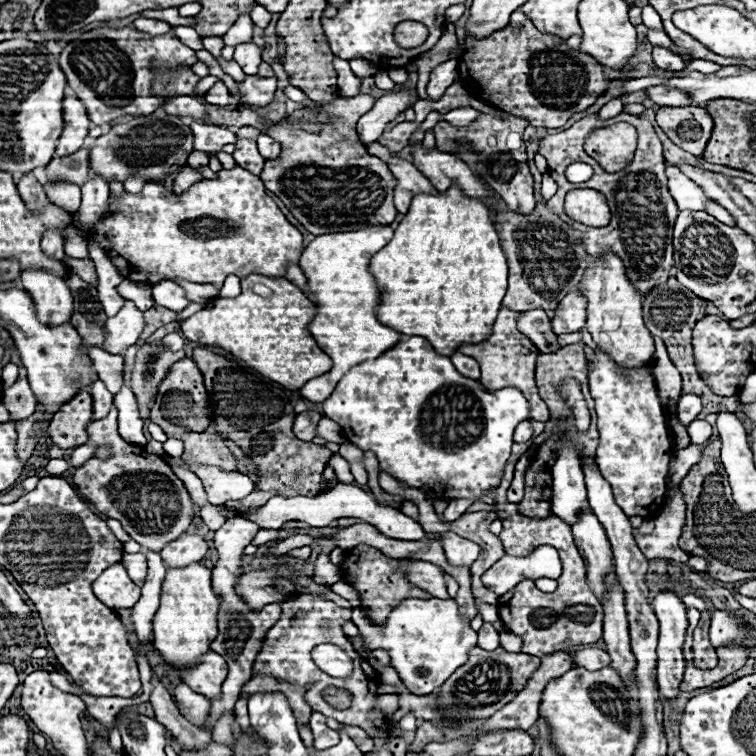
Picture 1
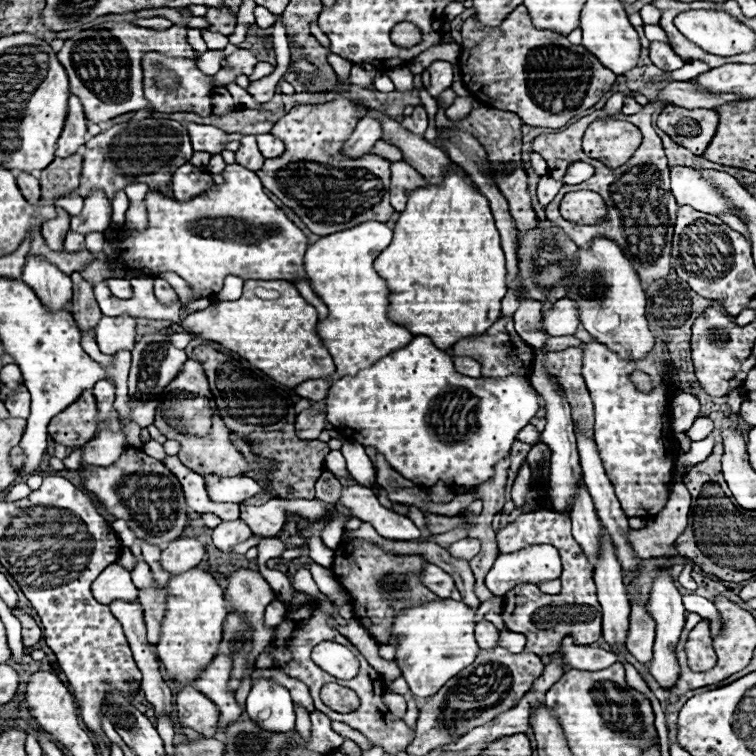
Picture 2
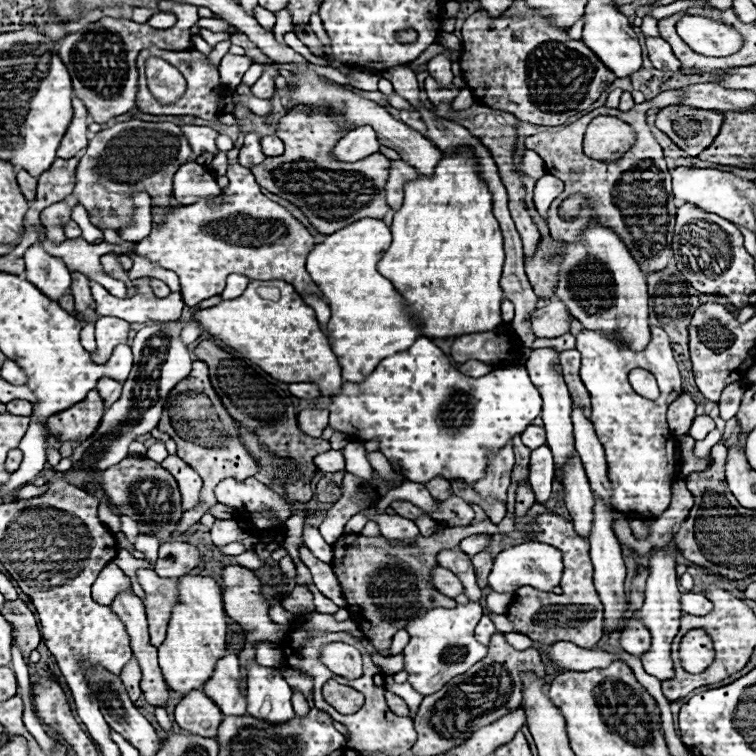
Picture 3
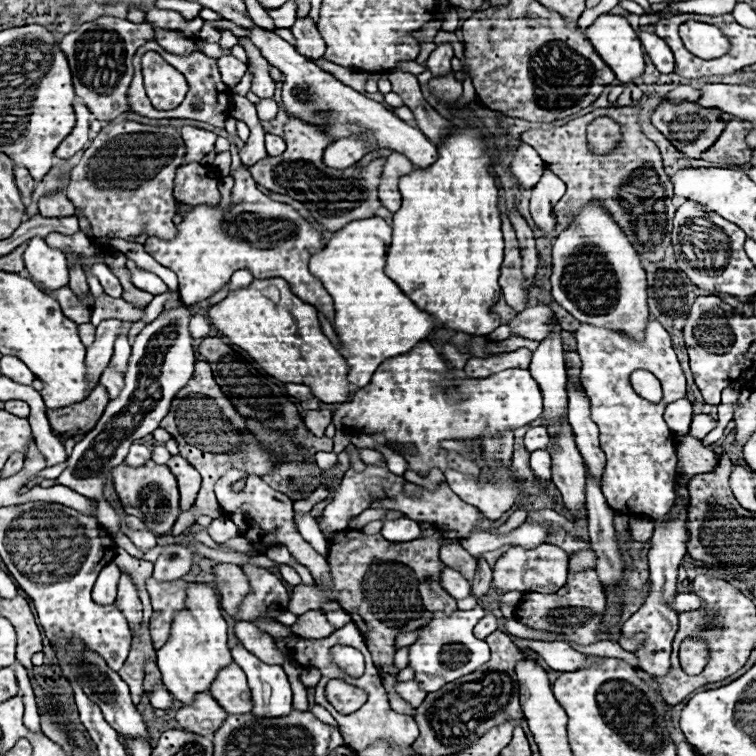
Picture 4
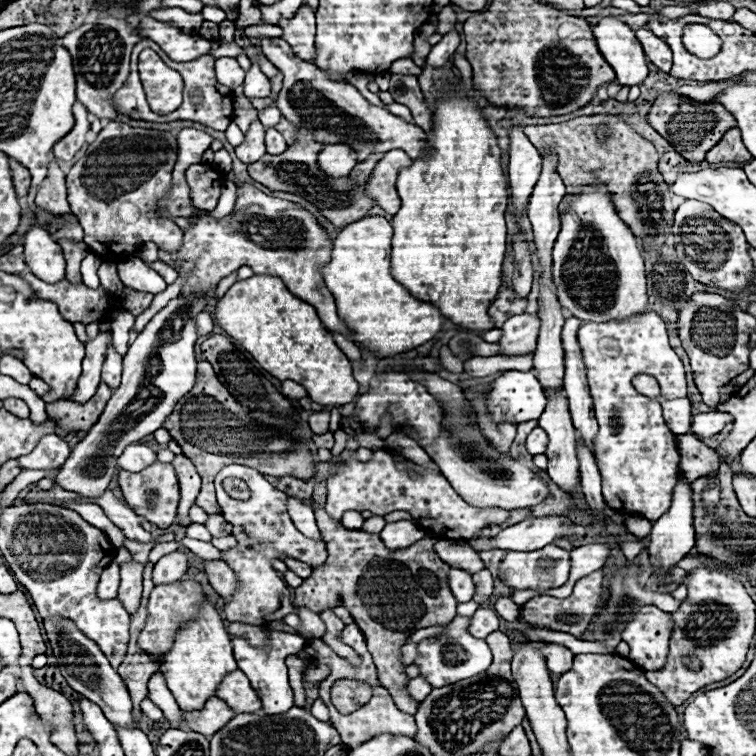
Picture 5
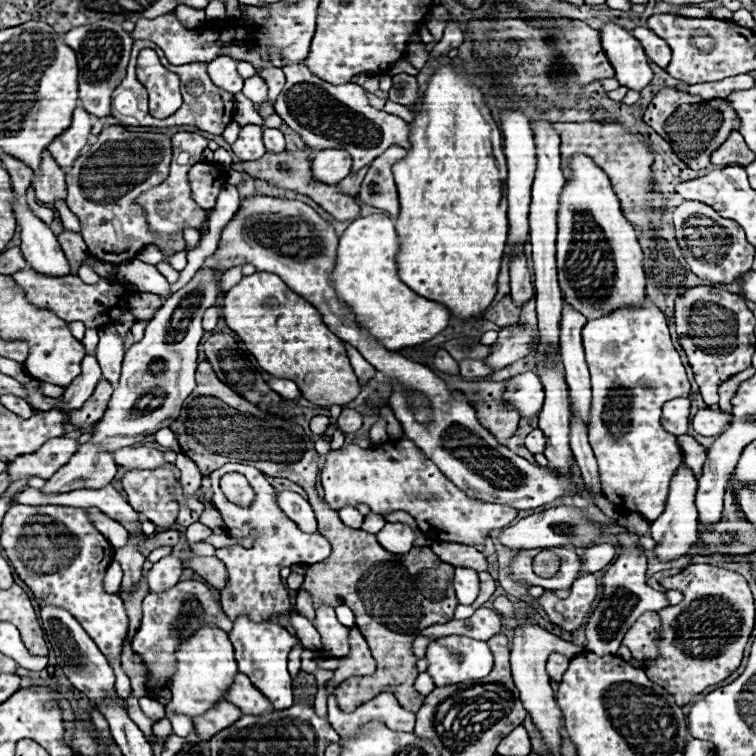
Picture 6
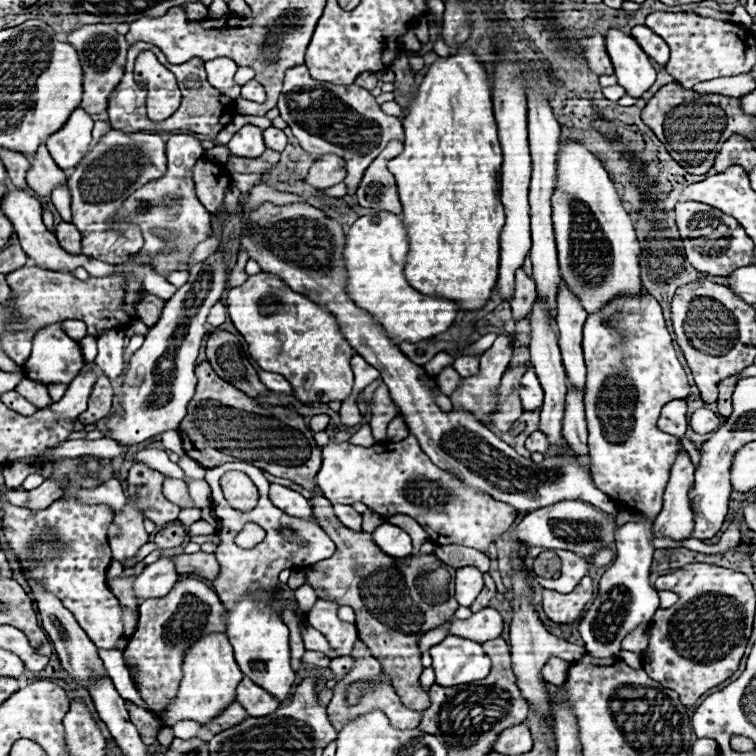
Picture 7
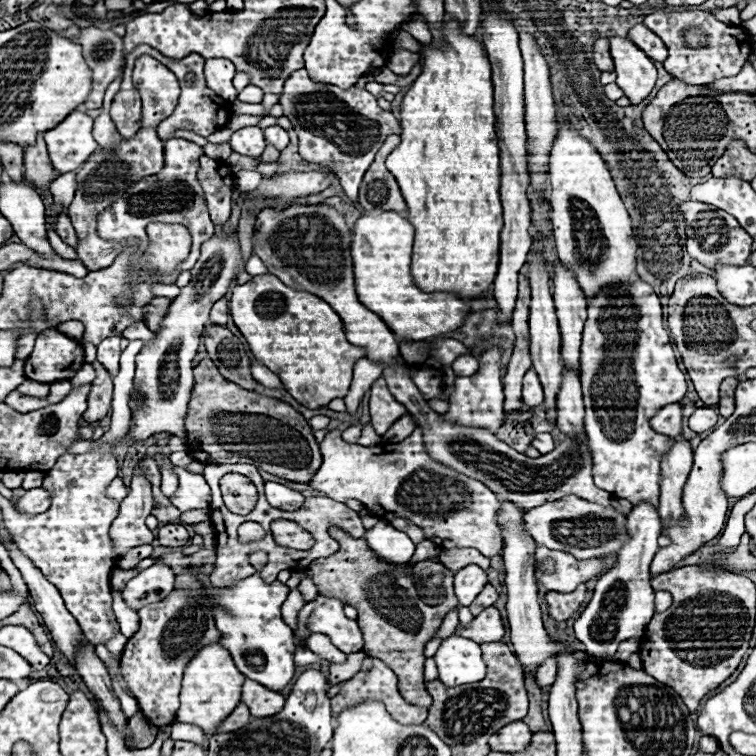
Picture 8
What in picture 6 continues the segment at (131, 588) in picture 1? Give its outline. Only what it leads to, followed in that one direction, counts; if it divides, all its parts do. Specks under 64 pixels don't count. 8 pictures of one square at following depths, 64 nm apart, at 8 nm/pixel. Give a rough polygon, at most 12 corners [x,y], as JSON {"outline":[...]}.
{"outline":[[112,562],[106,570],[104,590],[116,594],[122,582],[122,568]]}

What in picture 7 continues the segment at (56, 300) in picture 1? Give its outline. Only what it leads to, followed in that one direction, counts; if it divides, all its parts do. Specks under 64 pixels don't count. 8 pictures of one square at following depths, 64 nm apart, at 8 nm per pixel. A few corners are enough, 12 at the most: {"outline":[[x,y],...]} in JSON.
{"outline":[[10,188],[2,210],[24,252],[40,268],[70,272],[84,266],[109,276],[113,265],[70,256],[42,222],[42,204]]}

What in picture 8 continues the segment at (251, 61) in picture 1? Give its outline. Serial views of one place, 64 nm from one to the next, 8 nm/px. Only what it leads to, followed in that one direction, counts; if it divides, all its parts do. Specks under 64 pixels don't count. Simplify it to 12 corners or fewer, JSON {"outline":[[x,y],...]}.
{"outline":[[206,60],[206,86],[228,102],[236,70],[230,60]]}

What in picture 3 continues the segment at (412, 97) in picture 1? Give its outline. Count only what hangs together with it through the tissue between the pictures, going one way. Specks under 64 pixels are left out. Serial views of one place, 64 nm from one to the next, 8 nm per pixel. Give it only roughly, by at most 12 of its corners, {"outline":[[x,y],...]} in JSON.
{"outline":[[360,126],[338,140],[332,158],[354,162],[378,150],[376,132]]}

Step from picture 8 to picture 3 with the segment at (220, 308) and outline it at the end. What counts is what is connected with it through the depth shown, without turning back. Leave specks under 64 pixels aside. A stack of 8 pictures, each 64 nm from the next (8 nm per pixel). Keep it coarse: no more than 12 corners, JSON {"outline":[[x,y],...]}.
{"outline":[[190,320],[182,330],[186,344],[194,342],[202,332],[202,324]]}

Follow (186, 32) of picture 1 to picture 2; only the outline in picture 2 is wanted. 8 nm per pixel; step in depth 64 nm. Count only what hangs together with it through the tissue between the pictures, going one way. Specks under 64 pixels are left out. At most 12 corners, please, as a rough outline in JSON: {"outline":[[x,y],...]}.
{"outline":[[196,28],[188,30],[188,42],[196,52],[206,52],[206,42]]}

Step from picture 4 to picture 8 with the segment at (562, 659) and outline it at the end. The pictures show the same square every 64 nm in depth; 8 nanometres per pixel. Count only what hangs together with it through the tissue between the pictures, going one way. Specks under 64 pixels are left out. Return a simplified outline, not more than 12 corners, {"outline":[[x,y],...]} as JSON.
{"outline":[[546,658],[534,676],[536,686],[556,680],[556,660]]}

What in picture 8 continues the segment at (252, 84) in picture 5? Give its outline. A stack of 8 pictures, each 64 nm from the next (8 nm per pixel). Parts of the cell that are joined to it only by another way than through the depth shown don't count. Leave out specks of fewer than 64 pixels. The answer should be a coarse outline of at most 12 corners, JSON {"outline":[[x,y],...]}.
{"outline":[[248,84],[240,94],[240,102],[260,104],[264,92]]}

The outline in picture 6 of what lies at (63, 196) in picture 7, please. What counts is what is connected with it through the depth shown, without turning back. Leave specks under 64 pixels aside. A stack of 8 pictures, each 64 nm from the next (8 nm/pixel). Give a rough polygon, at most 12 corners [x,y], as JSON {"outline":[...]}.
{"outline":[[56,200],[54,207],[64,229],[80,230],[79,220],[65,200]]}

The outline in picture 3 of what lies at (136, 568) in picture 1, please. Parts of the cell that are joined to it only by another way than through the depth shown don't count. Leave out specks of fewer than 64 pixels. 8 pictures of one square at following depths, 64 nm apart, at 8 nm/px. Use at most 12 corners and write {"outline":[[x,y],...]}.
{"outline":[[140,570],[146,590],[150,644],[160,646],[172,608],[178,580]]}

